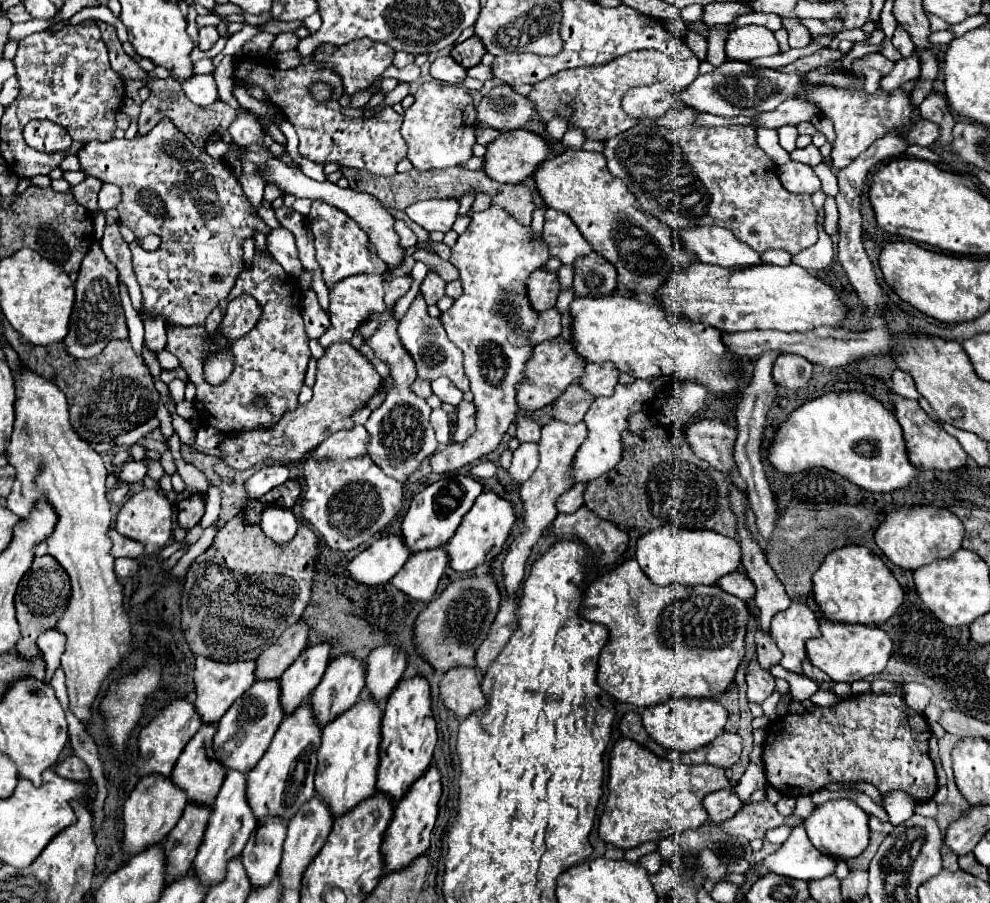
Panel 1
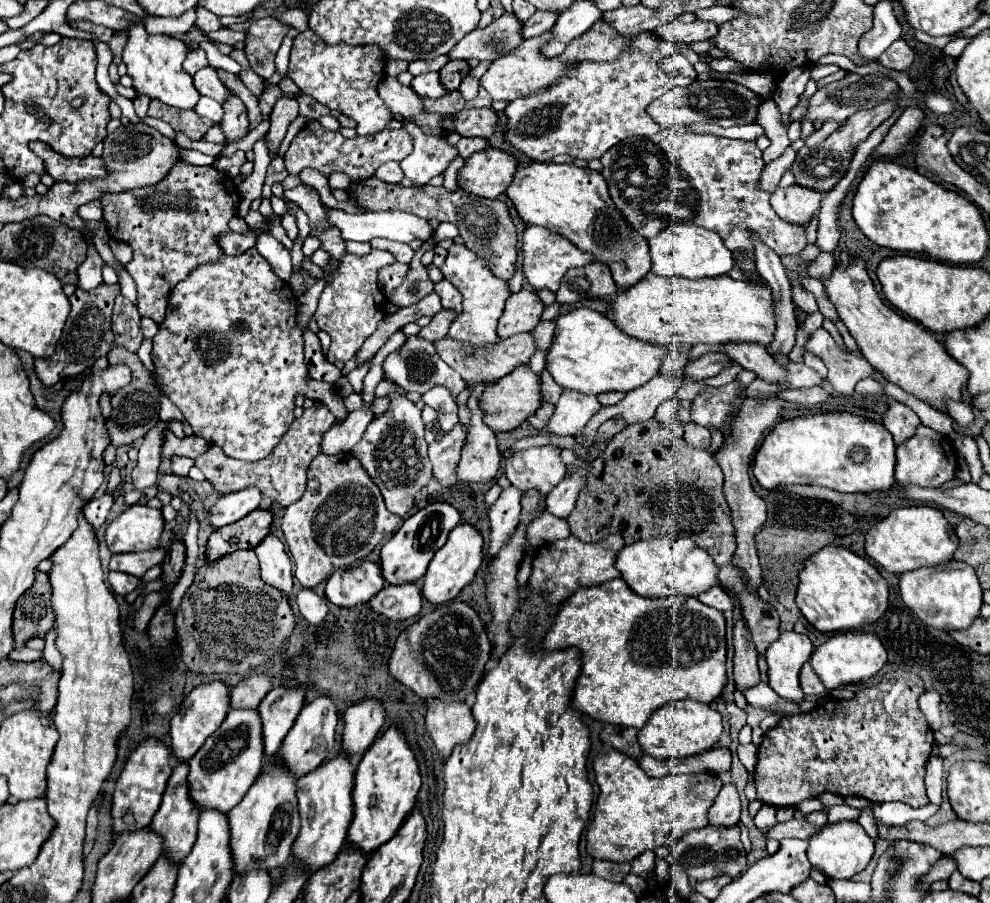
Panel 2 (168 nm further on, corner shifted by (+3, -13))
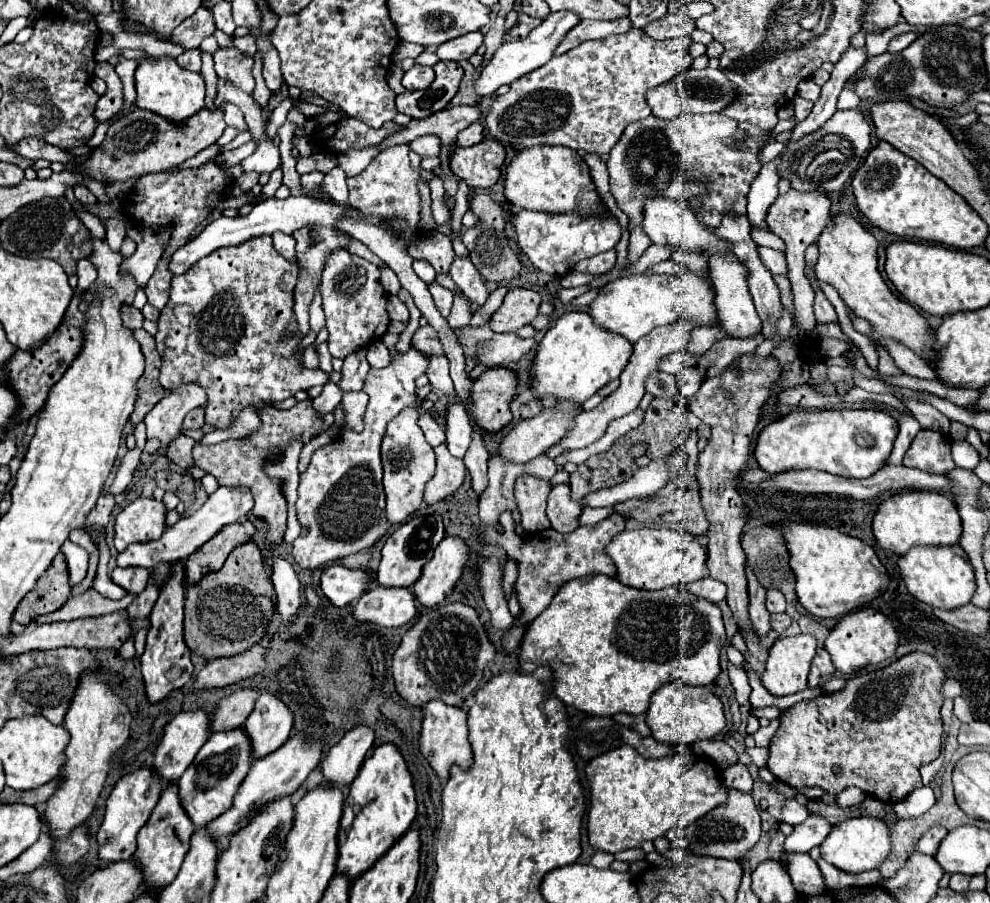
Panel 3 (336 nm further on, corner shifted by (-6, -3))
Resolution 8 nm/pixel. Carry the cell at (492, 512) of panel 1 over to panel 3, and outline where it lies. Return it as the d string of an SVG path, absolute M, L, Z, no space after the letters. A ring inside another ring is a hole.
M446 536L434 550L432 560L424 566L422 576L414 582L414 598L424 606L432 608L440 604L462 576L462 568L468 560L468 548L460 538Z

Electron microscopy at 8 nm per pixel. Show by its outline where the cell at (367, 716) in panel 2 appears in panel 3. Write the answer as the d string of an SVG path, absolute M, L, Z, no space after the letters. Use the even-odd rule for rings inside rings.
M356 726L346 732L346 736L330 748L330 752L322 758L322 784L328 786L350 786L374 742L374 730L368 726Z

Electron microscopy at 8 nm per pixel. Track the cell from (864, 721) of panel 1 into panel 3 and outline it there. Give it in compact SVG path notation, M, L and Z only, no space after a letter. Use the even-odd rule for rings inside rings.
M910 652L882 670L866 676L852 676L846 686L834 694L820 694L798 702L780 714L780 726L770 742L768 770L780 782L796 790L818 786L830 794L840 794L842 790L856 786L886 804L896 804L914 788L922 786L920 766L936 760L940 754L944 682L946 674L936 658L926 652Z

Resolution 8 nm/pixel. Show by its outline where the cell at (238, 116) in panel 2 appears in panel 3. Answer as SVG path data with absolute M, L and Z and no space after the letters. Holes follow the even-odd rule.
M234 46L218 48L214 52L214 70L220 78L230 80L244 92L252 94L254 90L254 78L252 78L252 56L240 52Z

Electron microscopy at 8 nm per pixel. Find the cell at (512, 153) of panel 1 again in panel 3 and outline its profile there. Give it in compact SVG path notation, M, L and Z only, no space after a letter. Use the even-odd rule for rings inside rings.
M484 138L470 148L456 148L450 154L450 170L470 188L492 188L502 172L506 152L494 138Z

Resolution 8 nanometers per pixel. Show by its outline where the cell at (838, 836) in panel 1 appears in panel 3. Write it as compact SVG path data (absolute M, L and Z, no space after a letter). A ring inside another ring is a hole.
M860 816L860 818L846 820L842 824L836 824L832 832L826 836L826 840L822 842L820 854L826 862L836 866L838 870L844 870L848 874L860 874L860 872L878 868L884 862L884 858L890 854L890 848L892 846L890 846L888 826L878 818Z

